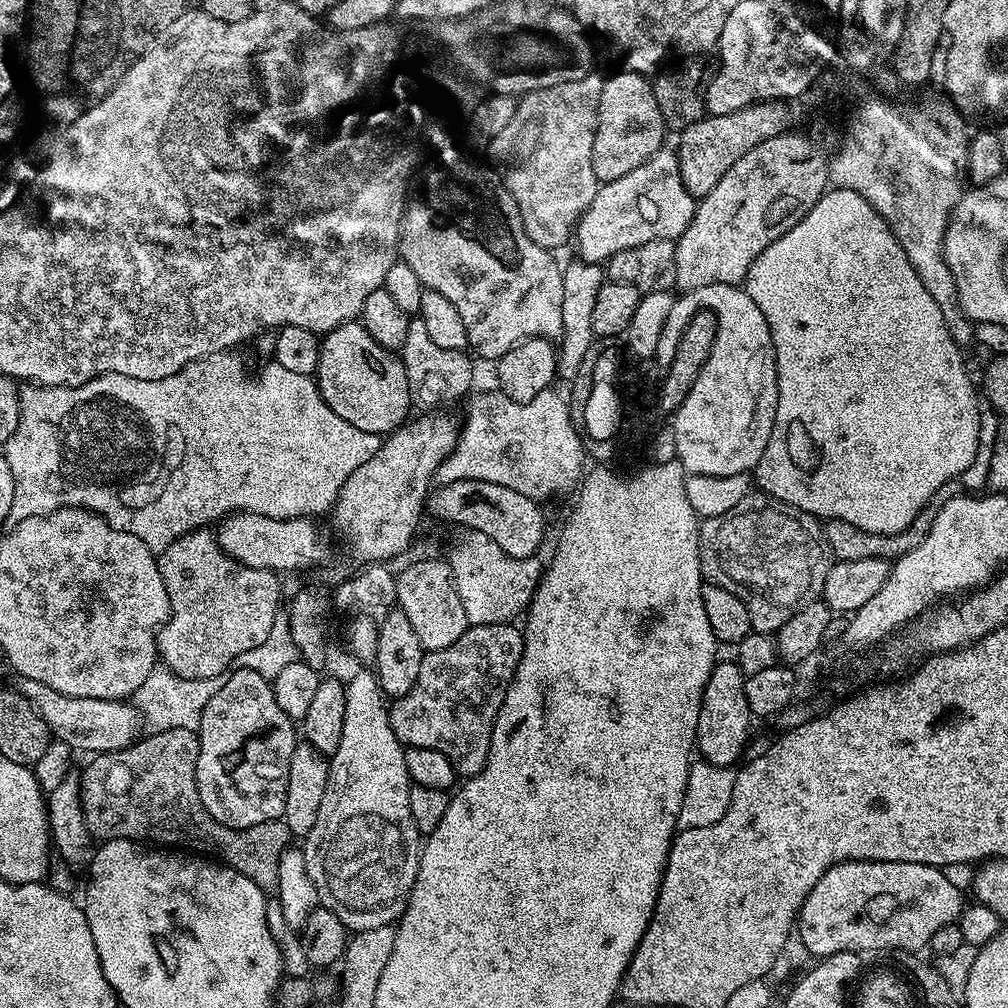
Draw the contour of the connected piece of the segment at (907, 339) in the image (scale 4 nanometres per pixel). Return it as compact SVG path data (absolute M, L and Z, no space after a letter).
M833 187L825 192L822 198L818 198L818 202L814 202L814 210L810 210L810 214L806 214L806 218L802 218L802 222L798 222L798 226L794 226L794 230L786 230L786 234L782 234L782 238L778 238L778 242L770 242L770 246L766 246L766 250L762 250L762 254L758 254L758 258L754 258L742 287L750 294L750 298L754 298L758 310L762 310L762 314L766 318L766 326L770 326L770 334L776 351L776 369L778 370L778 410L774 418L774 430L770 434L770 442L766 442L766 450L762 454L758 466L754 469L755 487L766 495L778 498L790 506L798 506L802 510L806 510L824 522L841 520L850 522L850 526L858 526L858 530L866 530L870 534L886 534L887 536L906 530L906 526L910 526L910 522L914 522L914 518L918 518L921 510L931 502L934 494L938 494L938 490L942 490L942 486L946 486L946 482L960 480L963 472L974 462L975 451L978 450L982 400L978 395L977 385L976 388L972 385L972 376L968 373L967 366L964 365L964 356L960 353L963 352L961 345L956 344L954 338L950 338L950 330L946 330L946 318L942 314L942 310L938 310L938 302L934 302L930 290L926 290L926 286L922 286L922 278L918 278L914 266L910 266L910 258L906 258L906 250L902 250L898 238L894 238L894 234L888 223L882 218L882 214L878 214L878 210L870 202L866 202L866 198L862 198L862 194L854 194L854 190Z

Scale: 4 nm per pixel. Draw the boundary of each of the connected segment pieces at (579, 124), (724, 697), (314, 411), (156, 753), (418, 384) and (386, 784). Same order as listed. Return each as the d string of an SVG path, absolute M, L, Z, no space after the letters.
M589 74L519 97L514 118L510 118L502 134L498 134L498 138L494 138L490 145L492 160L500 167L499 179L522 214L526 234L538 246L549 250L557 250L567 240L569 243L573 239L576 223L590 202L594 202L598 181L594 174L592 151L594 134L598 130L598 102L605 81L603 75L596 75Z
M721 659L712 668L706 682L702 706L698 714L696 748L705 761L723 768L735 765L735 760L744 752L748 744L748 731L752 728L754 717L750 706L746 706L745 674L736 662Z
M235 351L210 354L201 360L192 360L178 374L170 374L170 378L143 380L130 378L126 374L106 374L94 378L85 384L73 388L66 386L28 386L20 394L20 417L18 426L12 437L2 446L2 455L10 466L10 474L14 474L14 502L10 502L9 525L22 522L26 518L48 516L59 508L86 508L89 512L103 518L107 524L118 530L126 530L126 534L134 534L146 542L152 551L159 554L170 542L188 532L194 532L208 526L208 523L219 521L233 512L249 512L262 514L266 518L293 520L299 516L320 518L320 515L331 513L346 478L354 474L360 466L370 462L380 449L381 437L370 434L366 430L358 430L358 426L350 426L350 422L338 418L330 406L322 398L316 381L306 374L297 374L278 366L275 362L261 370L257 376L248 376L244 369L244 360Z
M168 729L165 732L152 732L146 736L137 739L129 748L93 755L89 759L92 761L82 768L81 810L85 814L86 826L92 836L100 842L135 840L147 842L152 846L167 846L172 850L203 854L225 868L233 868L238 874L246 874L246 878L253 880L265 894L276 893L278 865L282 863L282 854L289 848L293 839L293 834L283 819L262 822L253 828L222 826L222 822L218 822L218 818L214 818L214 814L210 814L210 810L202 806L202 798L198 798L196 767L200 749L199 735L190 729Z
M418 318L409 319L406 342L398 349L398 355L404 362L412 403L417 409L444 410L449 407L447 404L460 399L463 401L473 391L473 357L467 351L446 350L445 347L438 346L431 340L426 326Z
M375 671L356 672L346 680L346 718L342 718L342 742L338 742L338 750L330 757L328 766L328 785L326 794L322 798L322 806L318 810L318 818L308 835L303 837L302 847L306 858L306 870L310 873L310 880L314 882L314 890L318 890L320 899L319 907L338 914L338 918L344 923L345 928L353 933L362 930L374 930L374 926L395 925L404 907L408 905L408 896L418 874L420 865L420 850L422 847L422 833L414 826L414 814L410 814L410 781L406 770L406 758L404 757L405 745L394 734L390 726L388 710L390 704L384 692L380 689L380 682L376 679Z

